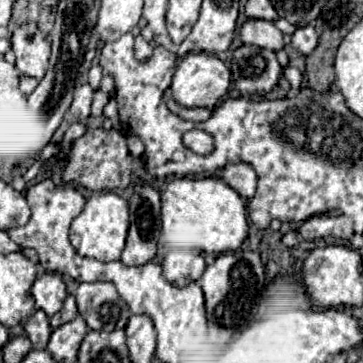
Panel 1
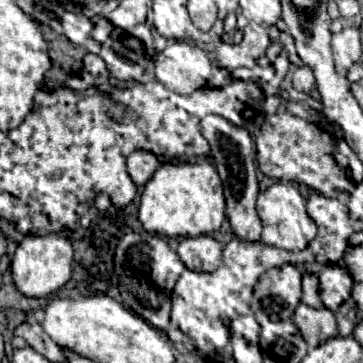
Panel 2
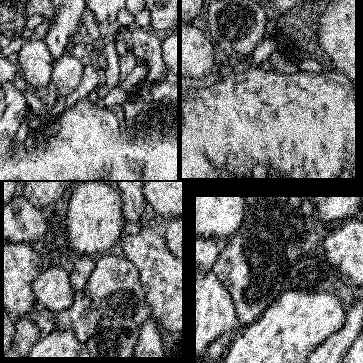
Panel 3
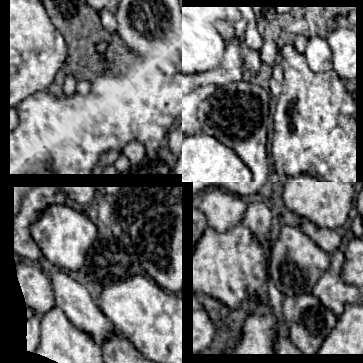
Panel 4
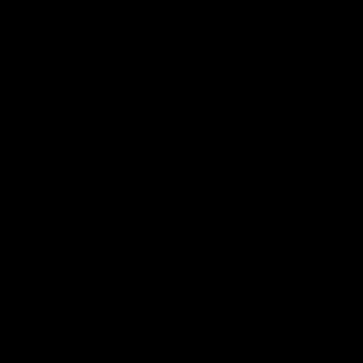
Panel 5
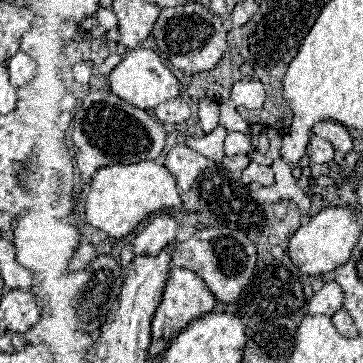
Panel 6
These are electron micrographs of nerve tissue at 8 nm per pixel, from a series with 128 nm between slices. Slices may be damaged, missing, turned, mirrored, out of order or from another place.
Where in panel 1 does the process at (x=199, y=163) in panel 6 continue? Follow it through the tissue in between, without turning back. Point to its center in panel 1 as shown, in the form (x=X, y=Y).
(x=239, y=176)

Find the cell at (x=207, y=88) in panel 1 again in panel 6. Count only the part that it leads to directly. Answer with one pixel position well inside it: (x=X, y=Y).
(x=141, y=79)

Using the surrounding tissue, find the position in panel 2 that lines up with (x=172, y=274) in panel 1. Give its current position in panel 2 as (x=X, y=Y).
(x=209, y=266)

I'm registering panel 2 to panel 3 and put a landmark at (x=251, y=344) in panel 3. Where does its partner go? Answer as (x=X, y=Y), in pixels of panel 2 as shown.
(x=153, y=339)

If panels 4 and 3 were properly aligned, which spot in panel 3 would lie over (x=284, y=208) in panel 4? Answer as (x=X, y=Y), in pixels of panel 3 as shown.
(x=125, y=228)

